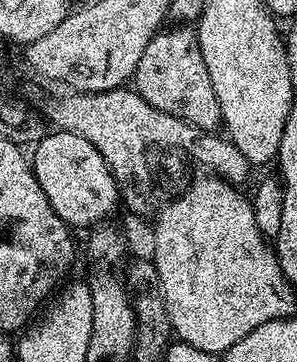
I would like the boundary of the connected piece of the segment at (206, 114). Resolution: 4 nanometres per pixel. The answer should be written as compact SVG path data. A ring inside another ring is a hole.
M170 25L159 30L152 41L148 41L140 65L136 65L132 87L140 97L144 97L144 101L148 101L148 105L196 125L202 131L213 132L221 124L220 101L216 101L216 93L212 90L208 65L204 65L204 53L200 53L193 26Z

